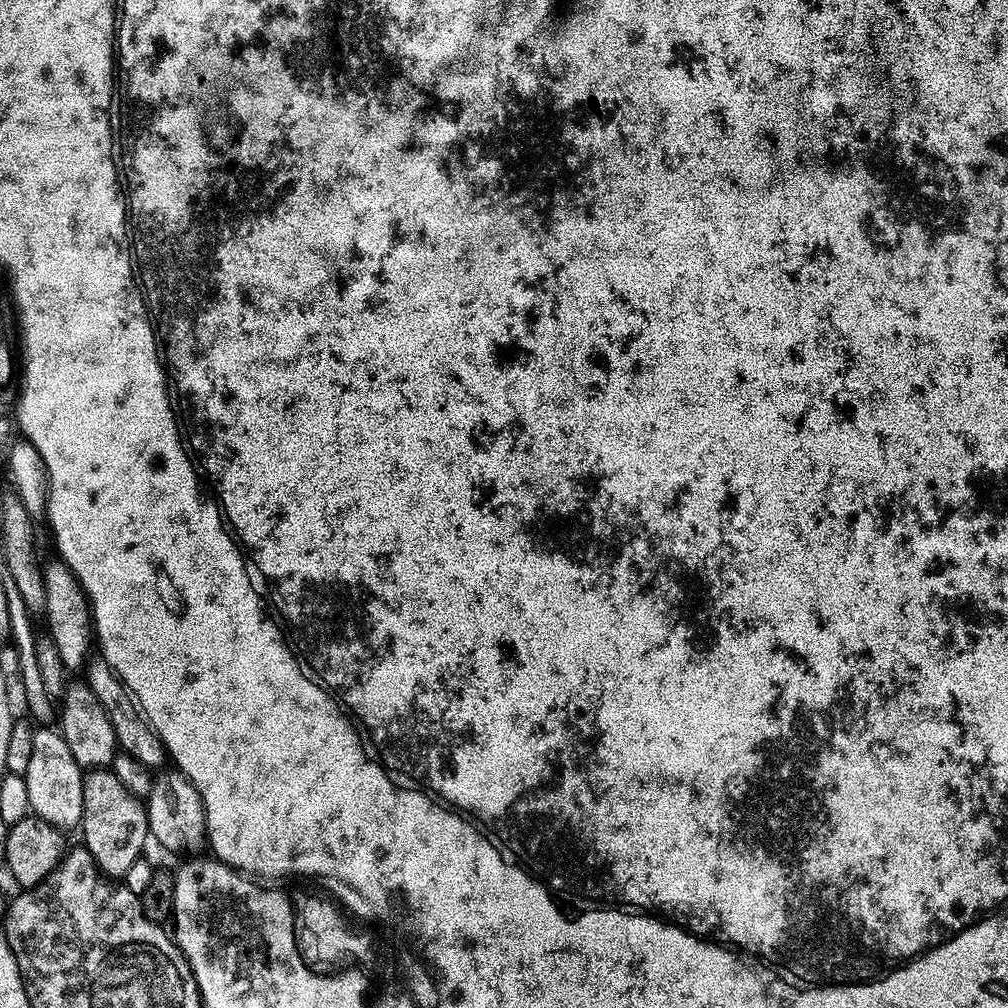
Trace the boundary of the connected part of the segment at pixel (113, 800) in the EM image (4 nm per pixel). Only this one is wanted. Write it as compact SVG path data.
M111 770L89 771L83 777L83 783L83 847L88 849L97 869L105 877L123 878L126 870L130 870L130 866L134 866L134 862L141 859L143 852L140 851L143 850L144 843L149 843L147 811L141 801L130 790L126 790L126 786L122 786L122 782Z

